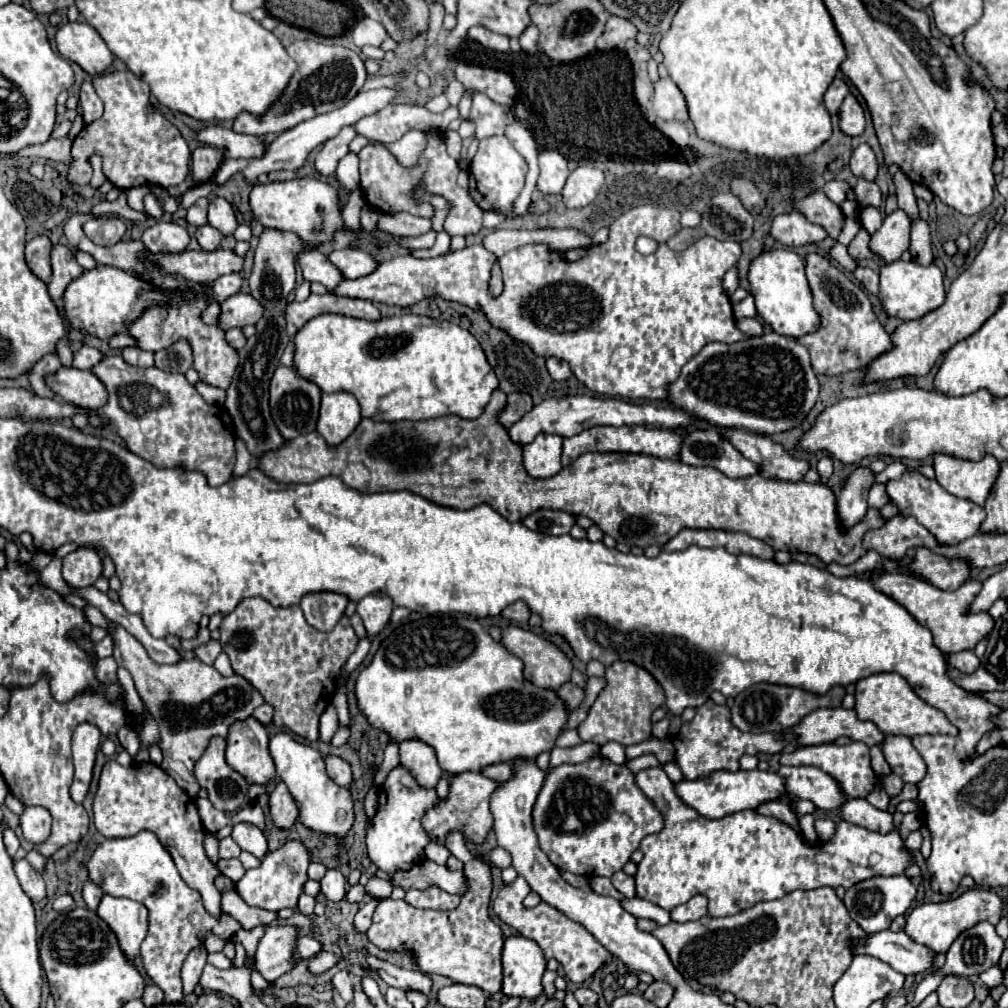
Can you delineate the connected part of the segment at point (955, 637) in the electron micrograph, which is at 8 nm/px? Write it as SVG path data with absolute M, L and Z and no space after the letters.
M882 573L874 579L874 587L894 601L898 601L902 607L908 609L908 613L924 627L928 627L934 635L934 643L948 655L964 649L974 649L982 639L986 639L992 633L994 619L988 611L972 613L970 603L980 593L982 583L980 581L966 581L956 591L942 591L918 577L904 575L904 573Z

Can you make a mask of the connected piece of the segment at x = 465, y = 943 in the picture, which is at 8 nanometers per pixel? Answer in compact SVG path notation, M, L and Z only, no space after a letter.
M452 831L446 839L450 853L464 863L464 873L468 879L468 893L462 895L458 909L454 911L434 911L416 909L404 899L392 901L382 899L374 911L374 923L368 929L368 939L380 949L410 949L422 971L438 973L450 977L454 983L474 985L482 991L494 995L502 987L502 931L488 915L492 879L490 869L482 861L474 859L466 847L464 837Z

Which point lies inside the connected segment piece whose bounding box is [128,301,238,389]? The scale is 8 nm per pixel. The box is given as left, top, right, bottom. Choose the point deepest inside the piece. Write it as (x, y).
(159, 327)

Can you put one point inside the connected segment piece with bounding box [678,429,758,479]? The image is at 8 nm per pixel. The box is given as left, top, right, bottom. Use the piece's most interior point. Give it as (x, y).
(708, 447)

